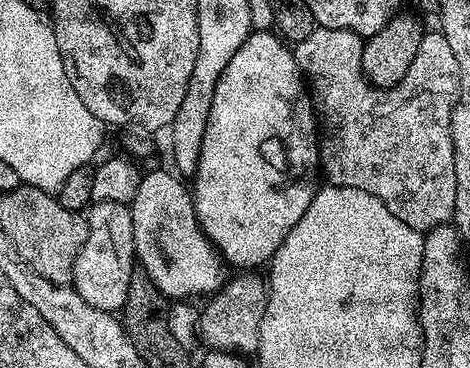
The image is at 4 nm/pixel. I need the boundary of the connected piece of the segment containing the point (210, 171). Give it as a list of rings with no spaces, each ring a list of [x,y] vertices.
[[[254,31],[239,46],[235,56],[231,58],[227,68],[223,70],[218,85],[215,86],[210,117],[207,118],[207,126],[203,132],[202,149],[199,150],[197,173],[191,177],[191,193],[197,220],[201,224],[201,229],[206,238],[220,253],[220,257],[226,265],[234,264],[237,270],[260,269],[272,261],[274,254],[277,253],[283,242],[283,238],[287,238],[287,234],[291,234],[295,222],[299,222],[299,218],[303,218],[303,214],[307,214],[307,206],[311,206],[311,198],[317,193],[319,187],[317,176],[319,180],[319,125],[317,114],[313,107],[313,98],[307,87],[307,81],[301,74],[301,68],[297,65],[297,60],[293,57],[293,48],[272,31]]]

